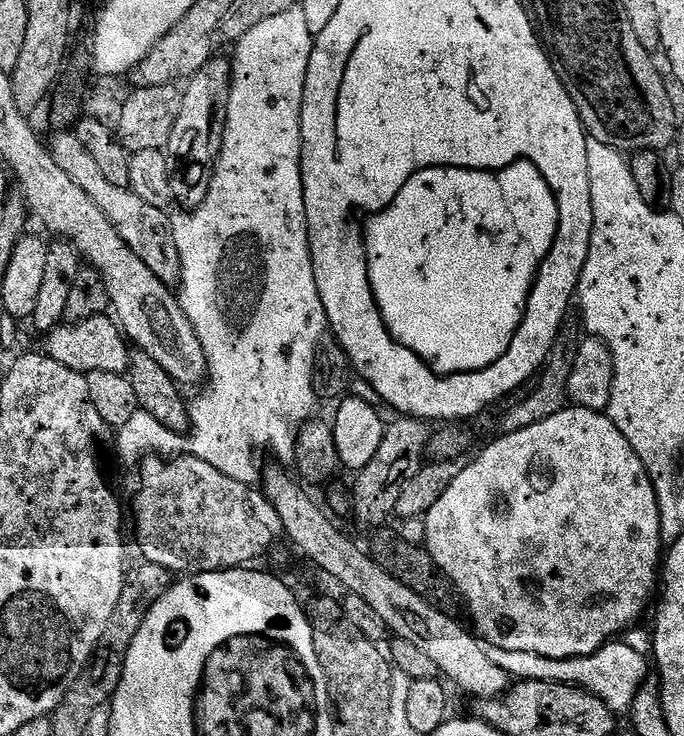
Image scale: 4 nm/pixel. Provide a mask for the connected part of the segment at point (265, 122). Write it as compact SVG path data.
M299 6L286 10L282 14L274 14L274 18L266 18L254 26L244 37L234 45L236 53L230 56L232 61L232 89L230 90L230 106L228 107L228 121L224 131L224 145L214 170L214 178L208 182L208 193L204 201L197 208L191 209L189 216L175 217L171 225L172 237L180 255L180 274L178 277L178 299L186 318L194 326L198 334L198 342L206 354L208 374L200 397L190 404L190 424L196 428L196 441L190 448L191 455L210 462L214 470L222 470L226 478L234 478L238 482L249 486L255 485L262 476L262 463L256 451L259 448L269 448L280 460L291 461L296 454L295 422L304 422L313 415L318 407L318 401L312 385L312 371L314 370L314 354L320 339L326 335L328 319L326 310L322 306L322 298L318 294L318 286L314 282L314 266L312 265L312 251L308 241L308 219L306 218L306 202L304 201L304 187L300 173L300 155L302 154L302 98L306 90L306 70L310 66L310 54L314 43L314 34L310 26L306 26L306 14L302 14Z

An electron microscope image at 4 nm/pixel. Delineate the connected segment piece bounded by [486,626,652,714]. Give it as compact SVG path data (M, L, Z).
M629 627L623 633L621 642L609 642L601 646L589 656L575 656L569 660L555 660L538 654L526 654L522 650L502 650L501 648L486 647L486 658L506 670L509 677L522 680L551 680L554 684L571 684L573 688L582 688L585 692L593 692L610 710L617 714L627 713L632 707L638 690L650 676L649 653L652 650L652 633L646 627Z

